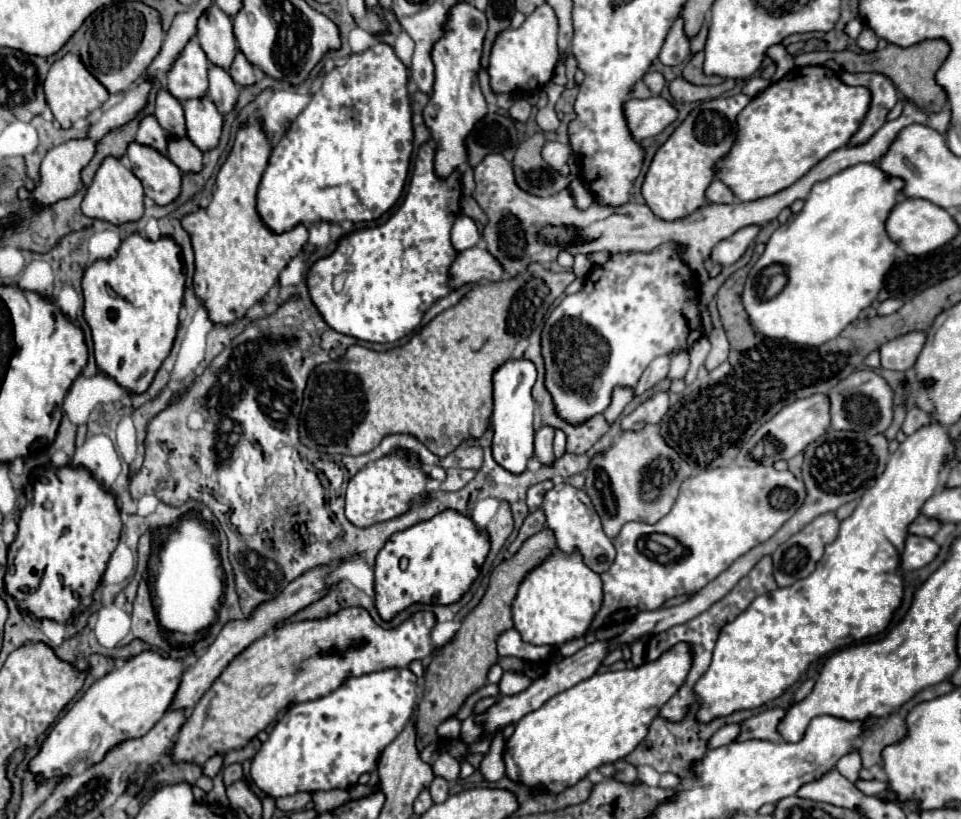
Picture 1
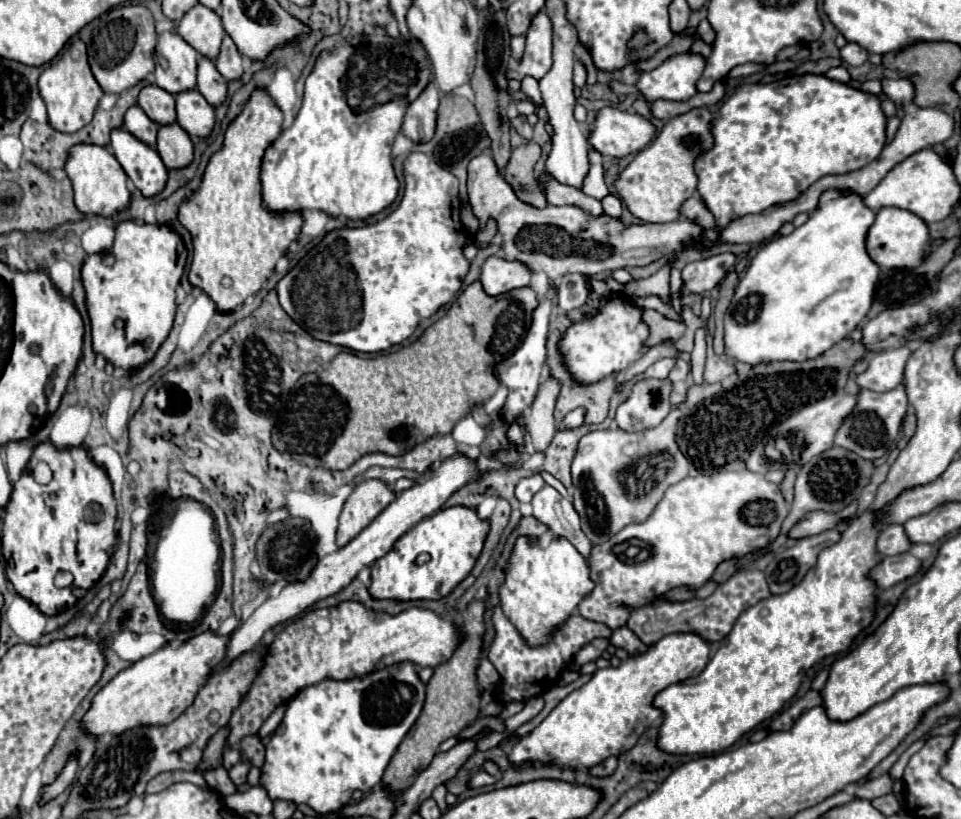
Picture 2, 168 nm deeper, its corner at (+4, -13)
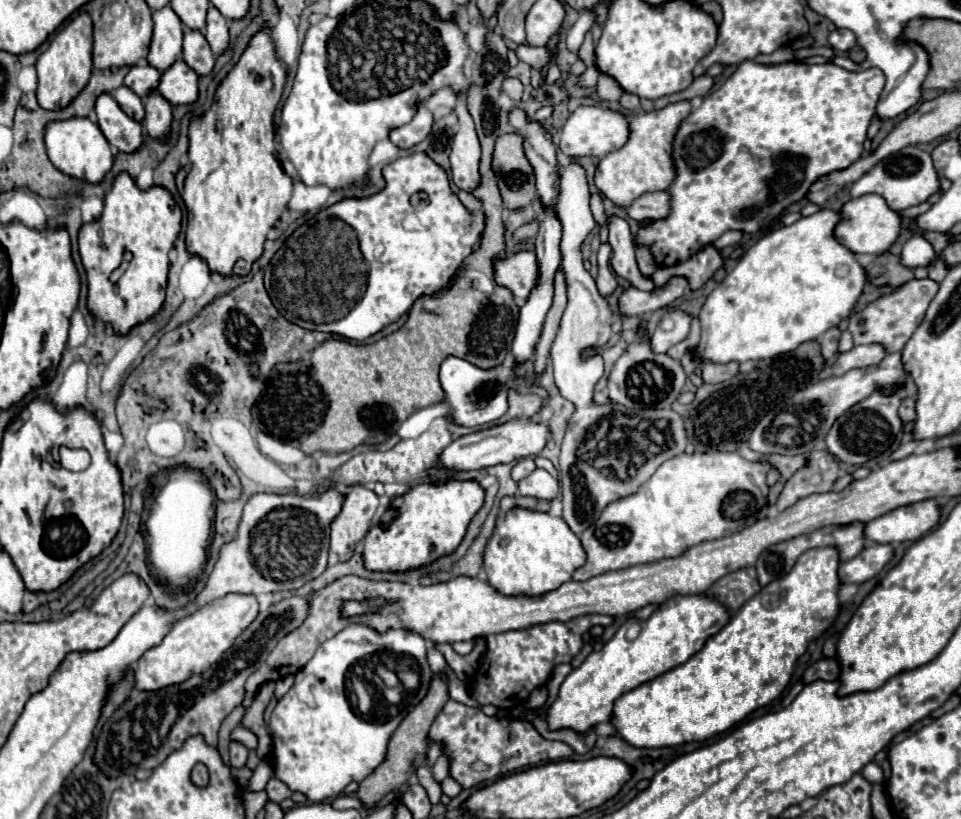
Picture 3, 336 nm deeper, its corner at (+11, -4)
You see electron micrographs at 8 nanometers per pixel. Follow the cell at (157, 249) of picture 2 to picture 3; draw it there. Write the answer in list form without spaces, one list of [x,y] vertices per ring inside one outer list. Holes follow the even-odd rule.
[[[120,172],[104,196],[100,218],[82,224],[78,244],[88,276],[88,310],[96,318],[112,322],[118,334],[126,334],[132,326],[152,318],[160,310],[166,296],[168,252],[176,242],[180,222],[182,210],[168,188],[152,186],[140,190],[128,172]],[[124,250],[130,250],[134,258],[120,280],[112,282],[110,274],[120,266]]]

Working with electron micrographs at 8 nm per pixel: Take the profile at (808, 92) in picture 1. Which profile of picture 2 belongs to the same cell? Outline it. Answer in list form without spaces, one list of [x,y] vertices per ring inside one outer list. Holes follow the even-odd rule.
[[[789,75],[789,77],[783,77],[783,79],[773,81],[773,83],[765,83],[765,85],[755,83],[755,85],[743,85],[743,87],[739,87],[733,93],[733,97],[729,97],[723,103],[723,107],[719,109],[719,113],[715,115],[715,119],[713,119],[713,135],[715,135],[715,147],[711,151],[701,153],[697,157],[697,161],[695,161],[695,173],[699,177],[697,191],[699,191],[701,199],[705,201],[705,205],[713,211],[713,215],[715,215],[715,227],[717,229],[723,229],[725,225],[729,225],[737,217],[743,217],[743,215],[749,215],[749,213],[761,213],[761,211],[765,211],[771,205],[797,199],[809,185],[813,185],[823,175],[849,173],[849,171],[855,171],[855,169],[871,163],[881,153],[881,149],[885,147],[885,141],[887,141],[885,139],[885,115],[883,115],[883,109],[879,105],[879,99],[873,97],[871,93],[853,89],[853,87],[849,87],[845,83],[831,81],[825,75]]]

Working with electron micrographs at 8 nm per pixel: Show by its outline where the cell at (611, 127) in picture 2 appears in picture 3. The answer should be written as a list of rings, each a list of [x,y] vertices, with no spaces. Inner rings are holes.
[[[580,106],[570,114],[560,134],[560,152],[566,156],[606,156],[608,152],[622,148],[628,140],[628,120],[614,110],[598,108],[598,106]]]

